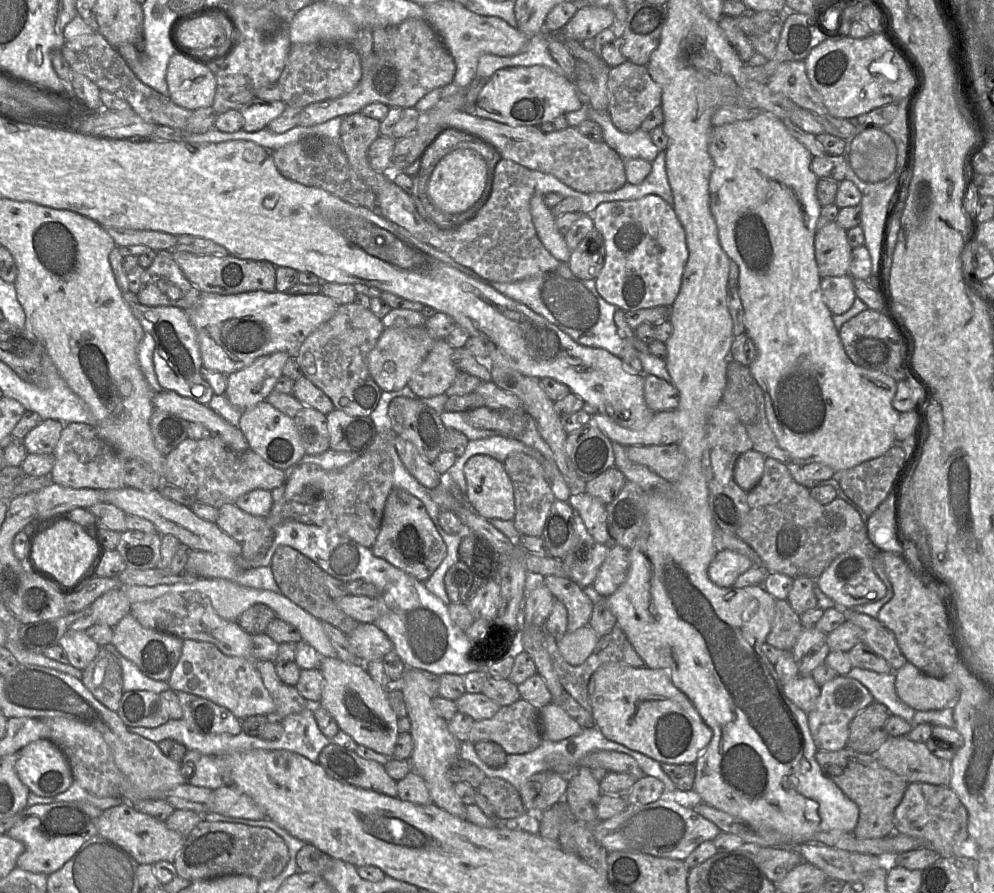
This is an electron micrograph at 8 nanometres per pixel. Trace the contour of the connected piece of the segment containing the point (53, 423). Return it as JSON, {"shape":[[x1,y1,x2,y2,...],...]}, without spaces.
{"shape":[[43,420,23,439,28,454,53,453,63,430,64,424,58,420]]}

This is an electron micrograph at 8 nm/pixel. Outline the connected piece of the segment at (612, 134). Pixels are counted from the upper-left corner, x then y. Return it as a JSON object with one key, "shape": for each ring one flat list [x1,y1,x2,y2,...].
{"shape":[[589,106,588,119,597,122,603,130,603,141,623,159,642,158,652,162,660,150,653,143,650,132,640,128,624,133,612,123,607,111,597,111]]}

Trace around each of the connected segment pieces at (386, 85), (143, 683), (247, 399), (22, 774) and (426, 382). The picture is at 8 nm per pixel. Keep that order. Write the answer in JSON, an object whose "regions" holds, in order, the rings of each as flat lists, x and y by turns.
{"regions":[[[409,18,397,26,396,47,385,54,371,55,363,61,362,77,348,94,318,101,304,107,298,126,309,127,337,116,360,112,370,103,379,102,389,107,414,107,434,88,442,88,454,80,456,66,434,28,424,19]],[[112,643,101,647,109,651,121,666,123,693,129,690,147,690,160,694,170,688,168,681,154,680,142,673,133,662,121,655]],[[274,352,258,357,251,365,227,375,224,394,229,402,244,411,265,401,290,357,287,352]],[[39,739,23,747,18,752,15,770,29,791,40,797,54,797,73,783,67,758,48,739]],[[445,339,435,340,427,356,412,373,408,387,419,397,445,393,459,373,452,361,454,350]]]}

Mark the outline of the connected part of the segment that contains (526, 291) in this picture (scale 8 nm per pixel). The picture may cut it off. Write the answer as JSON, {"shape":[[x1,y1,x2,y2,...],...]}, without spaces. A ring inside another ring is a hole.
{"shape":[[399,227,399,232,433,257,479,282,492,286,503,295,526,305,568,334,575,342,583,346,603,348,615,356,619,356,624,348,624,340,619,336,614,323,614,313,617,307,601,297,596,290,594,279,584,280,577,277,571,272,568,263,561,262,557,268,525,280,512,283,493,282,482,278,472,269,459,264,446,253,420,241,404,228]]}

